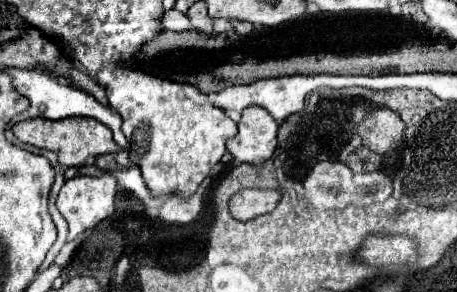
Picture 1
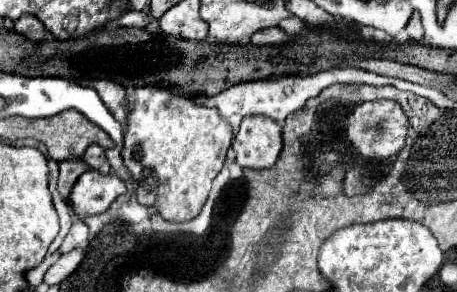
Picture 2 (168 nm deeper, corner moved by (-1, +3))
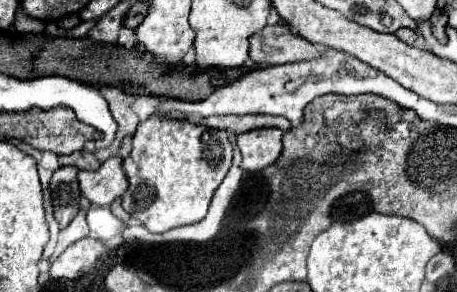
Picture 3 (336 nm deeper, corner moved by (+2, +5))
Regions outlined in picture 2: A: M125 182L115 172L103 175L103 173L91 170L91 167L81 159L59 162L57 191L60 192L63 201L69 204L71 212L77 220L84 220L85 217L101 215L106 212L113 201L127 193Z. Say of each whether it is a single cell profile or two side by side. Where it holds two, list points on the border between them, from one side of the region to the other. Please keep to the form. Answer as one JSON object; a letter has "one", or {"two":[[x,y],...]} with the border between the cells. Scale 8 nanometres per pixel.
{"A":{"two":[[90,170],[86,170],[75,181],[69,194],[68,202]]}}

